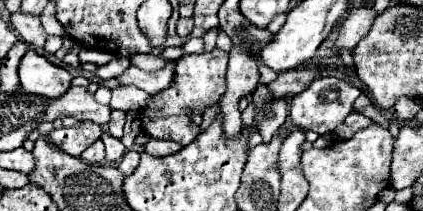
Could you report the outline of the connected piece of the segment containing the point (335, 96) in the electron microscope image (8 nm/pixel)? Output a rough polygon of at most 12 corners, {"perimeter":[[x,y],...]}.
{"perimeter":[[341,77],[315,79],[291,99],[293,125],[331,133],[361,91]]}

